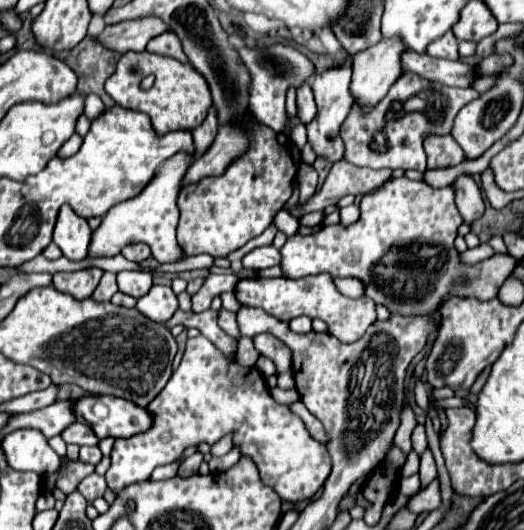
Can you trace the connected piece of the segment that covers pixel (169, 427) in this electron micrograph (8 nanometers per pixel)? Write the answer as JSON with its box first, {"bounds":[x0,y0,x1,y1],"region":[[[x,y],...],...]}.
{"bounds":[105,337,331,505],"region":[[[205,337],[187,339],[187,347],[179,367],[173,371],[165,389],[147,405],[147,413],[151,413],[153,421],[147,431],[137,433],[129,439],[115,439],[111,451],[111,467],[105,473],[107,487],[115,495],[133,483],[147,481],[157,465],[167,465],[177,461],[187,447],[195,447],[201,443],[215,445],[225,435],[233,435],[233,447],[239,447],[241,455],[251,457],[251,461],[259,469],[261,481],[271,489],[275,489],[281,501],[297,505],[301,501],[311,499],[325,485],[331,473],[331,457],[327,447],[319,445],[319,441],[315,441],[309,435],[299,415],[295,415],[287,405],[279,405],[277,401],[273,401],[265,377],[259,373],[259,369],[241,367],[233,355],[227,357]]]}

